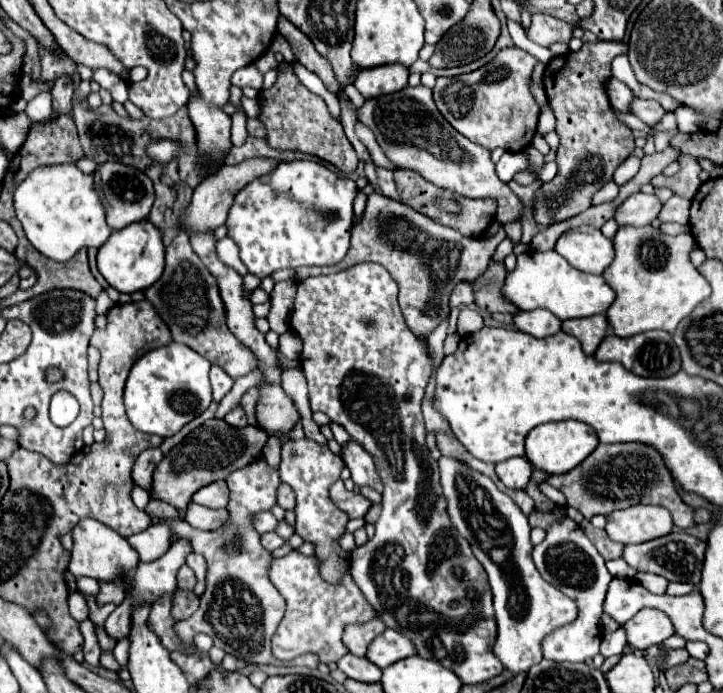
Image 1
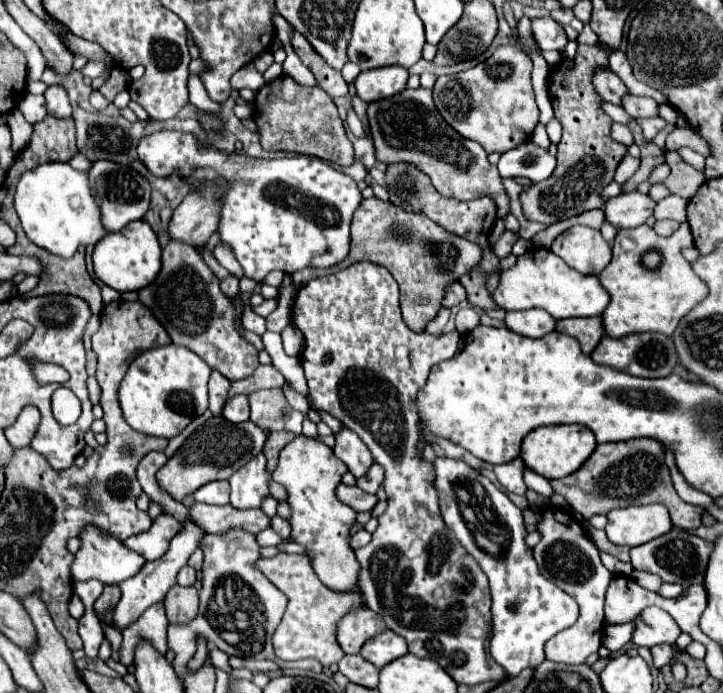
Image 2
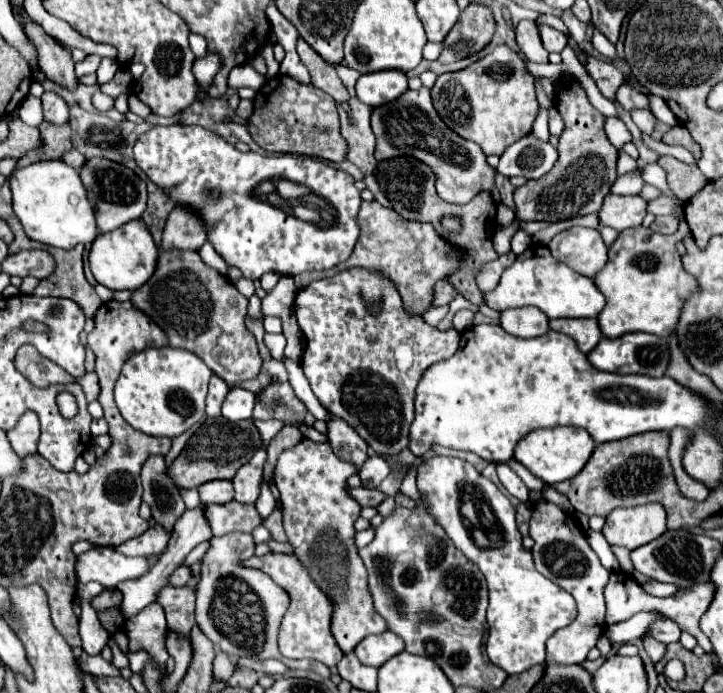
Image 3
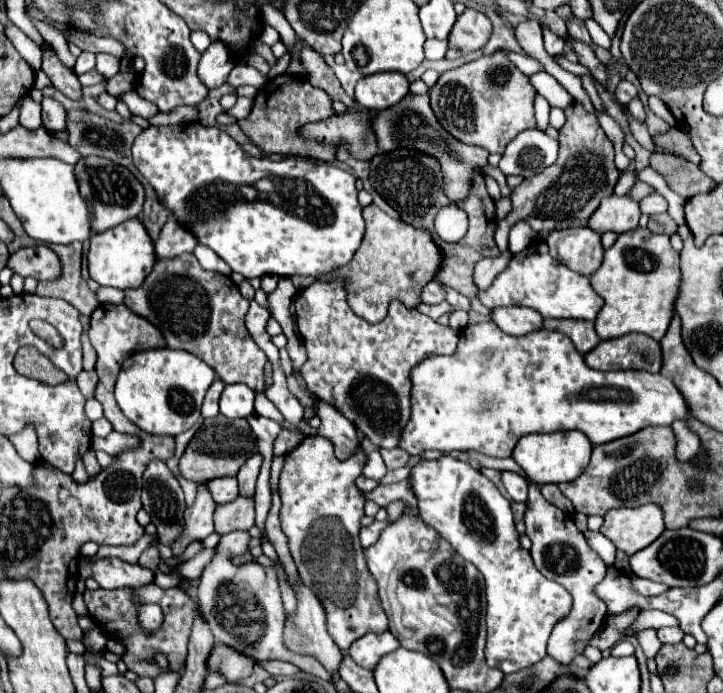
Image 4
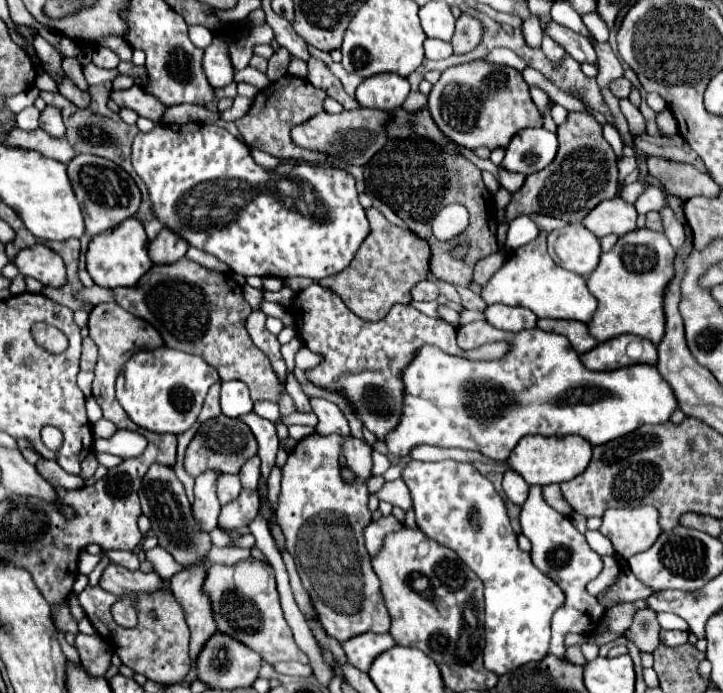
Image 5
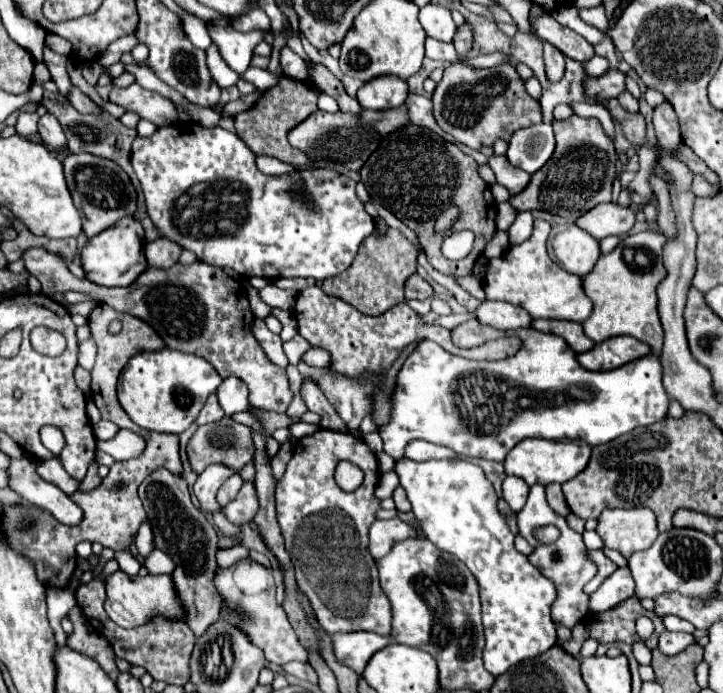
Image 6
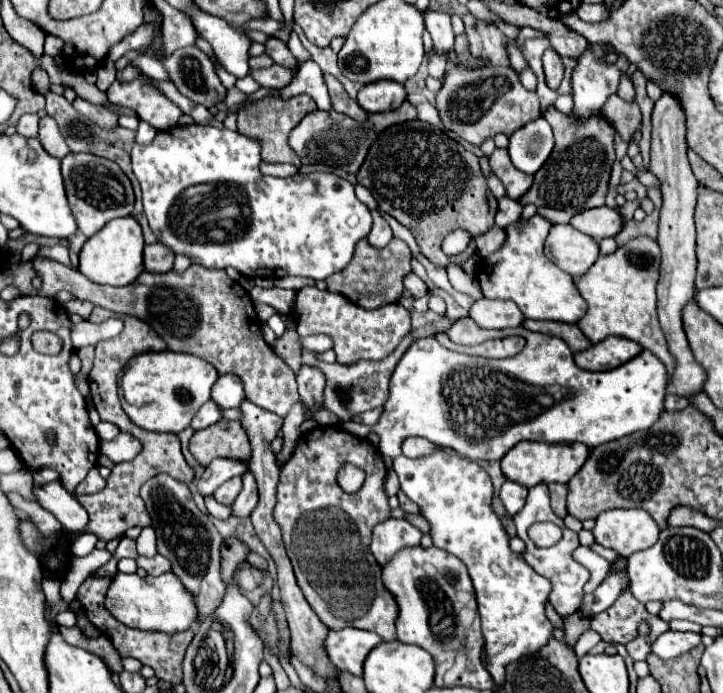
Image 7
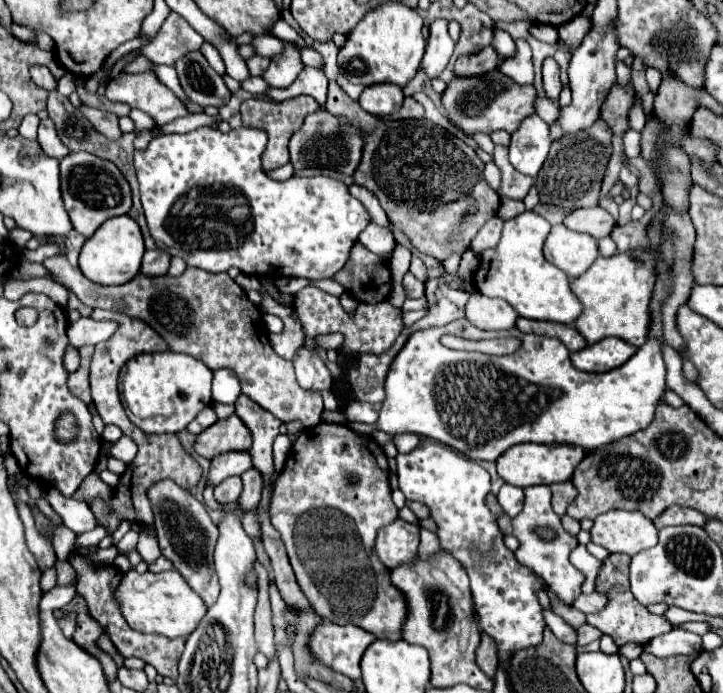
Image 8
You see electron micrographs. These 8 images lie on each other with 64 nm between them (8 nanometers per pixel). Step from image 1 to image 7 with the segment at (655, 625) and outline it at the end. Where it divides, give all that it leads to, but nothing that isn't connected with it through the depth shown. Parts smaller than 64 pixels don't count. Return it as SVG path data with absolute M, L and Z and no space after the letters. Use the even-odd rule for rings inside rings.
M668 630L664 634L658 636L656 642L650 644L650 650L668 660L668 658L676 658L692 648L696 648L700 644L700 634L694 634L694 632L674 632L674 630Z

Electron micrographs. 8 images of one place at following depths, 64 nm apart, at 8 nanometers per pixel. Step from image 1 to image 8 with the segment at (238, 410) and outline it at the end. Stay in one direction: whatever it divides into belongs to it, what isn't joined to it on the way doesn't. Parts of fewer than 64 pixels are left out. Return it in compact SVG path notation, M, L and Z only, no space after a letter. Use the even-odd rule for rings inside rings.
M214 370L214 380L212 380L212 400L214 402L224 402L224 404L234 404L236 398L240 396L240 382L232 370Z

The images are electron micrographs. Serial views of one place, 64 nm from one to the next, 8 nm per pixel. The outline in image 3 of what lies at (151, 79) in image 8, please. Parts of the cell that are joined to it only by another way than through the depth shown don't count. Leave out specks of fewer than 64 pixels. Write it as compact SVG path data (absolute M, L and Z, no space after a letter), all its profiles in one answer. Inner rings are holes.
M130 94L128 96L128 104L130 104L130 110L134 112L134 114L138 114L140 118L146 118L146 116L150 116L152 114L152 110L142 102L142 100L136 100L138 96L134 96L134 94Z

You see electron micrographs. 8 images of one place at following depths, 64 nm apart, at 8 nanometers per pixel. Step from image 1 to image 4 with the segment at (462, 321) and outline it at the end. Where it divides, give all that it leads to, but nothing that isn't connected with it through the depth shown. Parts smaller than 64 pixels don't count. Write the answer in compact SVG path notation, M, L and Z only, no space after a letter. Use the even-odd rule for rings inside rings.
M454 310L454 312L450 314L450 326L452 326L454 330L462 330L466 324L468 324L468 314L466 314L464 310Z

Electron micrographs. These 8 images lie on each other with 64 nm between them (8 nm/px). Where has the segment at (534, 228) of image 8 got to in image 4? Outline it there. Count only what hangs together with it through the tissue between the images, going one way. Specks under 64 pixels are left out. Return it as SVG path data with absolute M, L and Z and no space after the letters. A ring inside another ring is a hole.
M544 240L538 244L526 246L522 252L514 254L510 264L494 278L492 286L484 292L478 292L478 298L488 308L498 306L528 306L540 312L544 318L576 318L576 320L594 320L602 308L602 298L590 288L590 280L570 268L558 264L550 254Z

